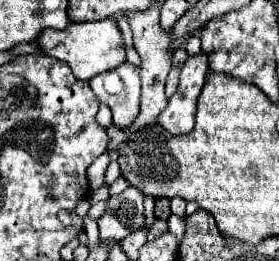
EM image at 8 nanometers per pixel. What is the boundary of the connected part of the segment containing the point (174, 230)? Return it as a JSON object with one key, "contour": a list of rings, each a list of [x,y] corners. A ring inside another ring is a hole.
{"contour":[[[173,214],[173,216],[169,218],[169,222],[167,222],[167,224],[169,224],[169,232],[171,232],[171,234],[173,234],[173,236],[175,236],[179,242],[181,242],[183,232],[185,232],[185,220]]]}

